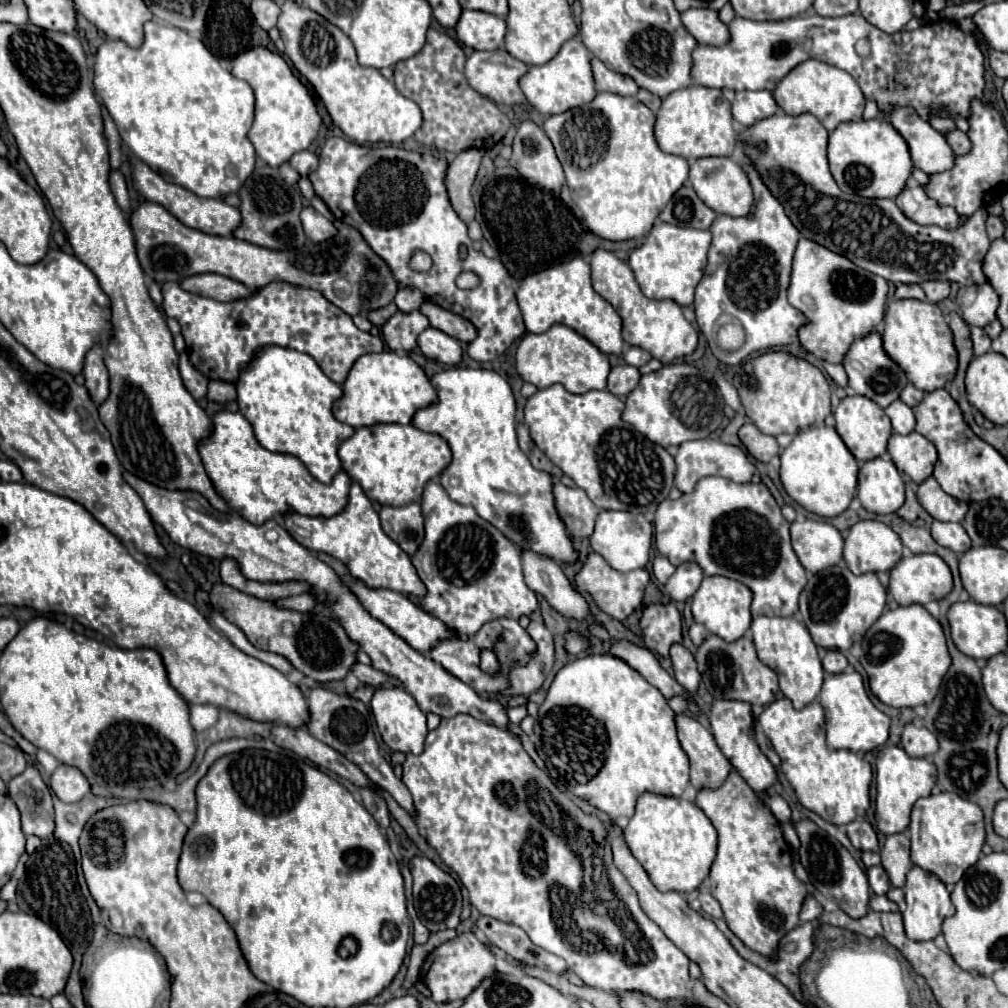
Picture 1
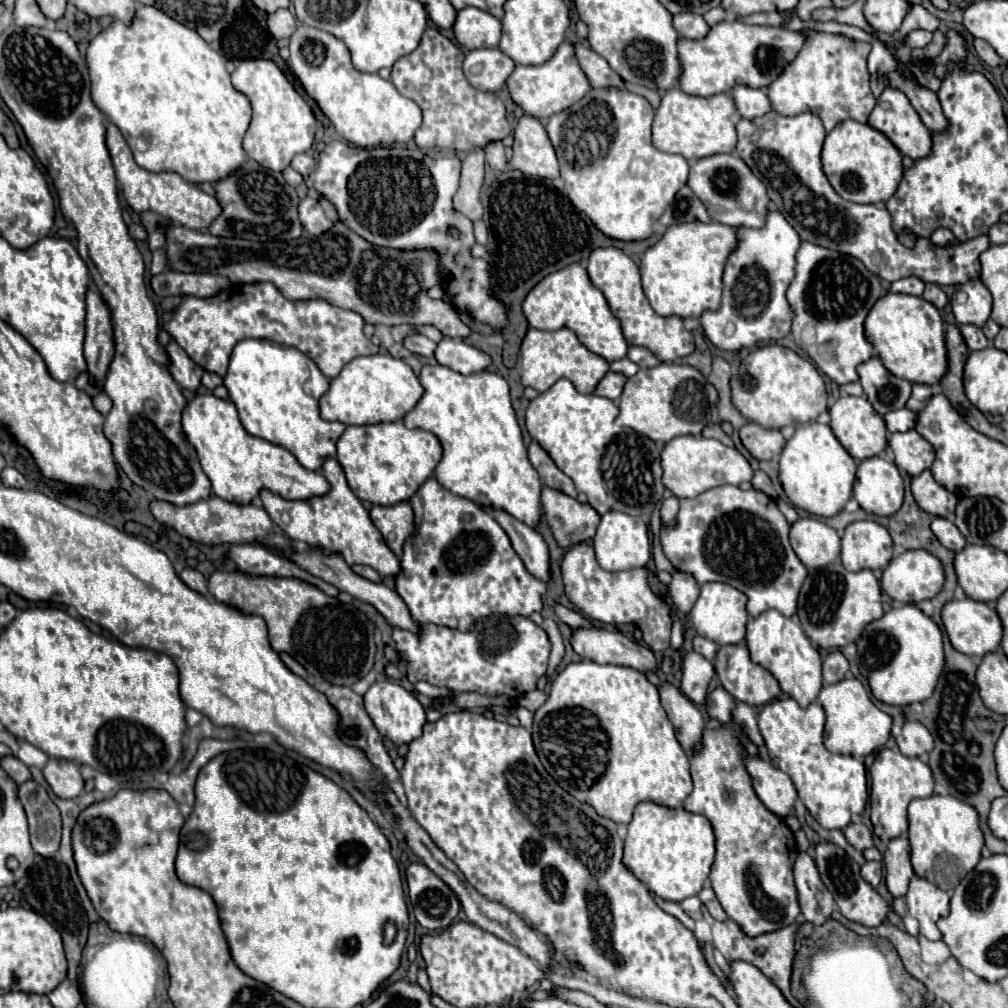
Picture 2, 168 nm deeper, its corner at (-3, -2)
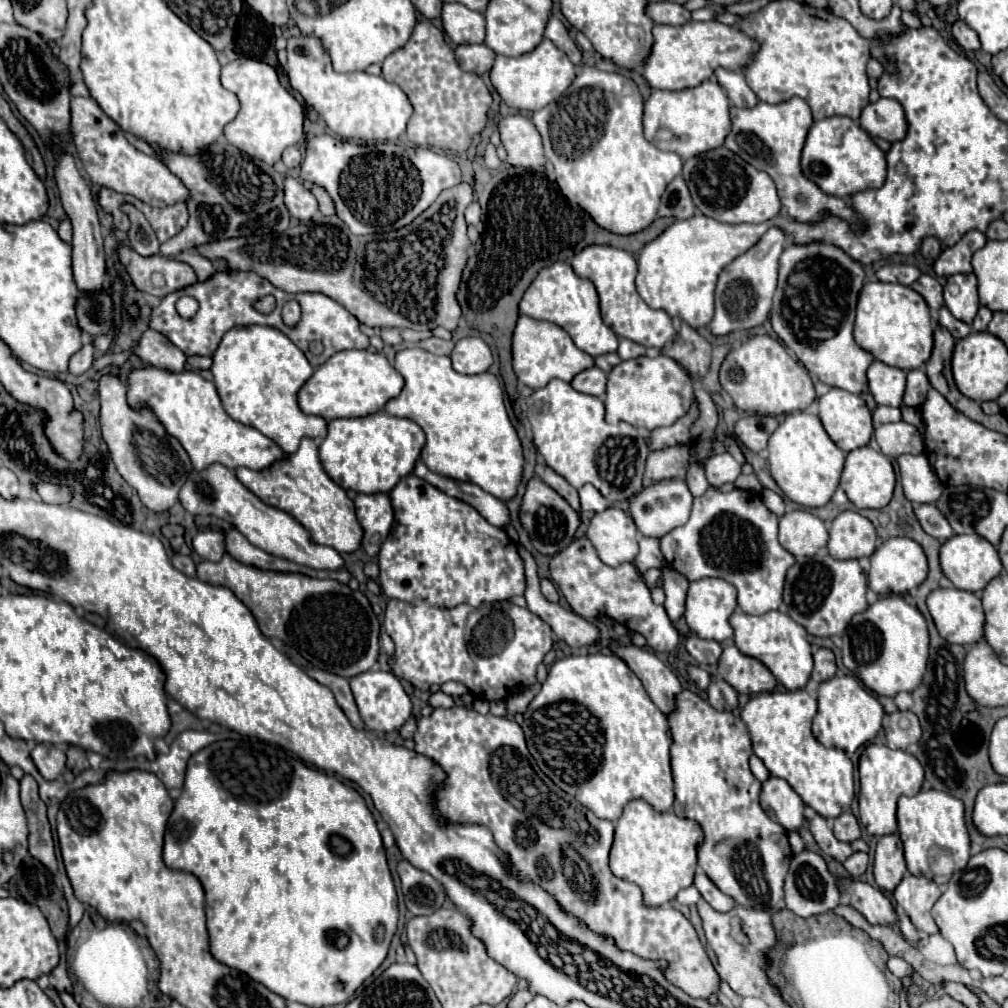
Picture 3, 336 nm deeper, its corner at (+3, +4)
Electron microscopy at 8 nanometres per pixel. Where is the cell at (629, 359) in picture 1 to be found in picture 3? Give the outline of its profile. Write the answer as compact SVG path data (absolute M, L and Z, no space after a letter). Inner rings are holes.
M620 339L620 345L618 345L616 353L620 355L620 359L634 359L634 357L646 355L646 349L640 343L634 343L630 339Z

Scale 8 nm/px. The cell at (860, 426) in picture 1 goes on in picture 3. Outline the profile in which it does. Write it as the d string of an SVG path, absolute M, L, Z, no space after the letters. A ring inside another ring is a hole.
M830 389L818 399L818 403L822 425L842 451L848 453L868 445L874 431L872 413L860 395L842 389Z

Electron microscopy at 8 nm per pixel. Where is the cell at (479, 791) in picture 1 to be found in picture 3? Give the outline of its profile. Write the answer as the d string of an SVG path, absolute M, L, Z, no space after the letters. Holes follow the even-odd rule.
M454 705L450 709L434 709L432 715L420 717L414 741L416 753L434 759L448 773L444 787L436 793L436 813L440 819L486 825L492 831L496 845L510 855L510 869L516 871L522 881L538 883L542 889L550 891L564 911L578 915L578 919L582 919L592 931L614 937L618 947L624 951L632 951L644 959L666 959L670 963L666 979L688 995L702 999L718 995L720 977L692 923L672 907L646 907L642 903L642 891L634 883L626 883L624 879L612 875L608 867L608 853L614 839L614 825L606 819L598 819L590 809L582 807L572 795L566 795L538 769L516 721L502 719L492 713L480 715L474 709Z

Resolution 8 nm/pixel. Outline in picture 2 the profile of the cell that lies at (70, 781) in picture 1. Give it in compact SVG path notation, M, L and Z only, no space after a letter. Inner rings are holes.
M50 759L44 767L44 777L52 787L54 795L60 799L74 799L84 791L84 779L80 775L80 767L72 761Z

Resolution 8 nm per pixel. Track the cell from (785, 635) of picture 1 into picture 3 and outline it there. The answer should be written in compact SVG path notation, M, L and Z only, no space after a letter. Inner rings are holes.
M734 611L730 615L730 625L734 629L734 641L740 653L762 661L774 673L776 681L786 689L804 689L812 673L812 653L808 633L802 625L794 623L786 613L780 611L768 611L764 615L746 615L742 611Z

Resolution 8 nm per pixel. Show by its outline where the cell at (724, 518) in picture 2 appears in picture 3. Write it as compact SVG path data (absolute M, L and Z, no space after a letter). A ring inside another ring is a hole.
M710 487L702 497L694 499L688 523L664 535L660 539L660 545L668 565L682 573L688 581L702 577L720 577L732 583L738 593L738 607L748 615L764 615L766 611L780 607L786 571L794 563L794 557L778 543L778 517L762 503L760 497L750 495L742 489L722 493Z

